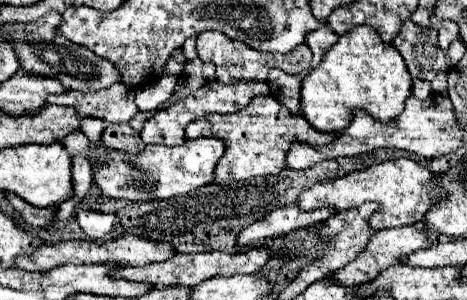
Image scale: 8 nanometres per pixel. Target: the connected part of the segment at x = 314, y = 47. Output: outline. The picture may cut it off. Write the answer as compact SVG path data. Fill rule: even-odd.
M328 26L318 28L316 32L310 32L310 34L306 36L306 44L308 44L310 50L314 52L314 58L312 58L310 68L316 68L316 66L322 62L324 52L328 52L336 42L338 42L338 36L336 36Z

